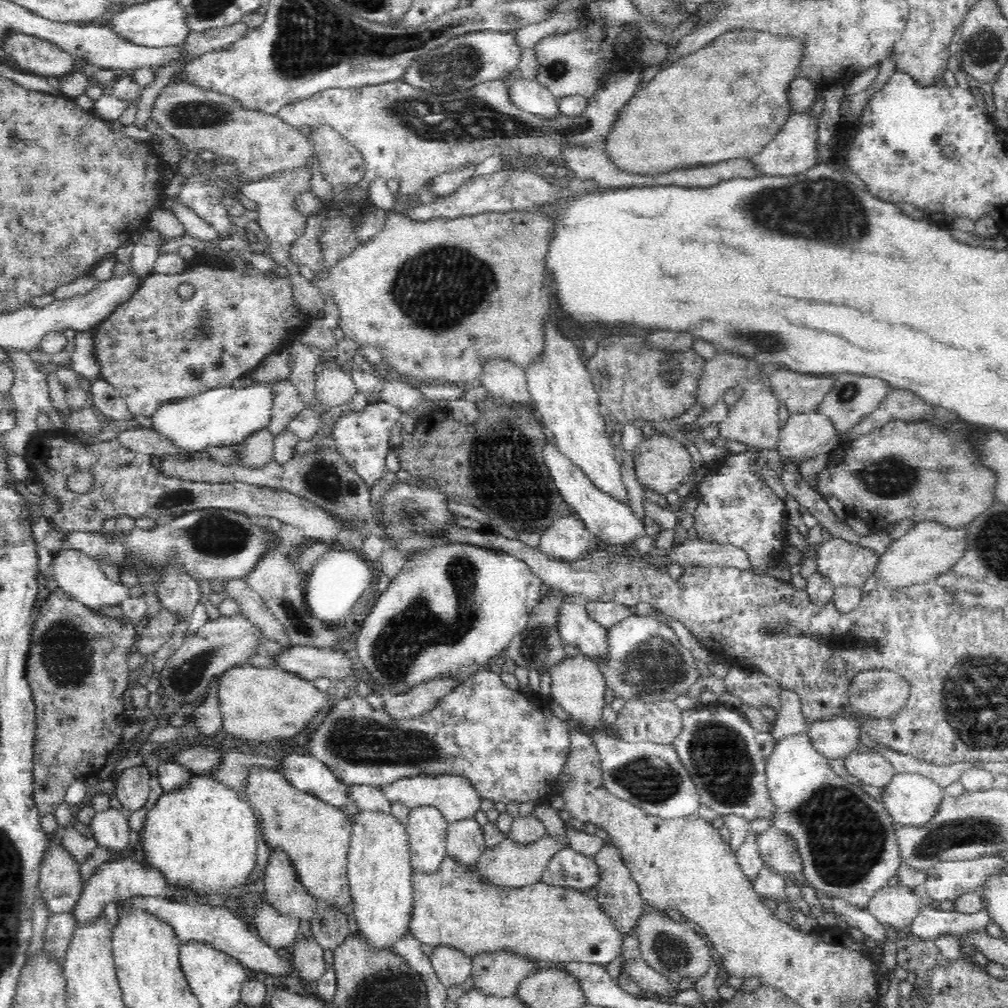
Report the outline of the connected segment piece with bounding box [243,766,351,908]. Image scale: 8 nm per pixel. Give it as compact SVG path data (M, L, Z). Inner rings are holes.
M251 766L243 797L254 808L259 832L264 831L271 852L278 847L285 850L296 866L298 878L314 898L336 908L351 902L347 877L351 820L342 807L292 786L280 770L260 766Z

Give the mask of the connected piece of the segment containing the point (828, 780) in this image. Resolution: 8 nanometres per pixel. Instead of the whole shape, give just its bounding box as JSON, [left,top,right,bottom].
[765,727,904,910]

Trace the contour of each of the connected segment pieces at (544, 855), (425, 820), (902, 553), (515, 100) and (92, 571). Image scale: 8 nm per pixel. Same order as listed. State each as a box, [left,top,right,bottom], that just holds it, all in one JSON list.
[[477,832,566,887],[407,805,447,871],[874,519,968,588],[509,80,561,119],[51,547,138,611]]

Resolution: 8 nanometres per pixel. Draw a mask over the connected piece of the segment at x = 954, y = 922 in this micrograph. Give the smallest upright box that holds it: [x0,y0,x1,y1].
[908,905,993,940]

